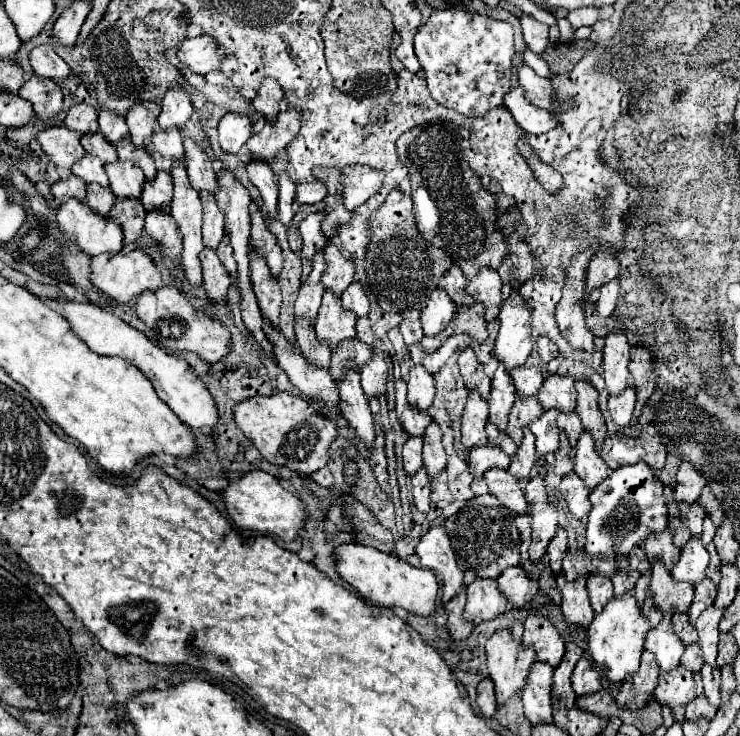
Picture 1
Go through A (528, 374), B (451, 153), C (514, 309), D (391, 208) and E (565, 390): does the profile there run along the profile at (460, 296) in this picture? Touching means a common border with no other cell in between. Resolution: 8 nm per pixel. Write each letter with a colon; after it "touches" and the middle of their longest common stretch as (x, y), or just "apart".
A: apart
B: touches (461, 271)
C: apart
D: touches (442, 275)
E: apart

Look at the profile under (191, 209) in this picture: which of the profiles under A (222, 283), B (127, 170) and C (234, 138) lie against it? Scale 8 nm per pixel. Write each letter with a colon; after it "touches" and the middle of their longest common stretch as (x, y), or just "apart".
A: touches (201, 264)
B: apart
C: apart

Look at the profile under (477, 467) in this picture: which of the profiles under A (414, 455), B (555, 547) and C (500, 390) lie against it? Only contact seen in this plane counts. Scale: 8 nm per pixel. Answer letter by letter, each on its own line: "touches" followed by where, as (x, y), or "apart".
A: apart
B: apart
C: apart

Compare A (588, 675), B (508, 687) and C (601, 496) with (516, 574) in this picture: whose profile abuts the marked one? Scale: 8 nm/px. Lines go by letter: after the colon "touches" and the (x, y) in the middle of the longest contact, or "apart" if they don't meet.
A: apart
B: apart
C: apart

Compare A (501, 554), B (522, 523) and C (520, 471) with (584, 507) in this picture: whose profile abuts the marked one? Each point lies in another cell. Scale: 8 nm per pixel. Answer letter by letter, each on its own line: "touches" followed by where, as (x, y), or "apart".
A: apart
B: apart
C: apart

